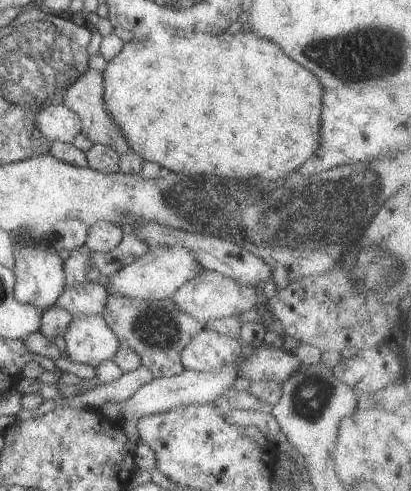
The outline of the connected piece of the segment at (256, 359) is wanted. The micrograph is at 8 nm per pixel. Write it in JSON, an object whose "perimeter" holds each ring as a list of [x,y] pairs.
{"perimeter":[[[260,345],[254,349],[251,357],[240,363],[238,377],[259,381],[275,381],[282,384],[294,371],[300,369],[301,361],[289,352],[281,349],[279,345]]]}

